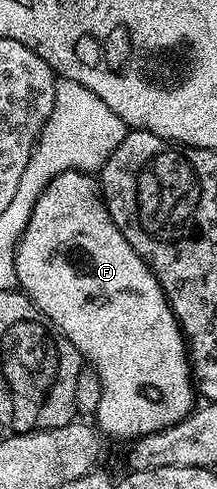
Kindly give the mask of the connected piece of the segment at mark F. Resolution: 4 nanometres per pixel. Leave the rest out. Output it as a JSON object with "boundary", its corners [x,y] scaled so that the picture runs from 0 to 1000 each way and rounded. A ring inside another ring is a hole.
{"boundary":[[[309,348],[267,360],[249,360],[249,368],[230,368],[221,382],[184,395],[157,425],[138,434],[138,450],[120,458],[111,479],[92,485],[92,497],[74,501],[74,573],[88,591],[115,605],[290,679],[304,695],[323,695],[323,703],[341,703],[341,712],[364,720],[373,734],[401,746],[429,748],[452,761],[452,777],[470,777],[470,818],[442,836],[433,863],[465,890],[493,892],[502,888],[516,896],[622,900],[677,888],[756,879],[770,871],[797,871],[806,863],[834,863],[885,845],[894,836],[894,824],[885,824],[894,775],[848,683],[834,679],[820,654],[765,613],[756,593],[700,560],[700,550],[631,524],[618,507],[599,507],[581,483],[562,483],[562,474],[525,458],[498,423],[479,419],[456,370],[419,354],[382,348]],[[659,798],[705,798],[737,812],[737,822],[682,822],[677,810],[645,806]]]}

